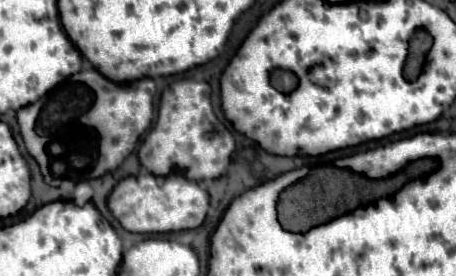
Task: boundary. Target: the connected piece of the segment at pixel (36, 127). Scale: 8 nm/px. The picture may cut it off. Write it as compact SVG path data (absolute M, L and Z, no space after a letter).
M88 67L60 83L38 103L22 107L18 111L20 137L26 151L36 159L44 181L50 187L60 187L62 179L80 183L114 171L150 127L154 91L152 79L120 85Z

